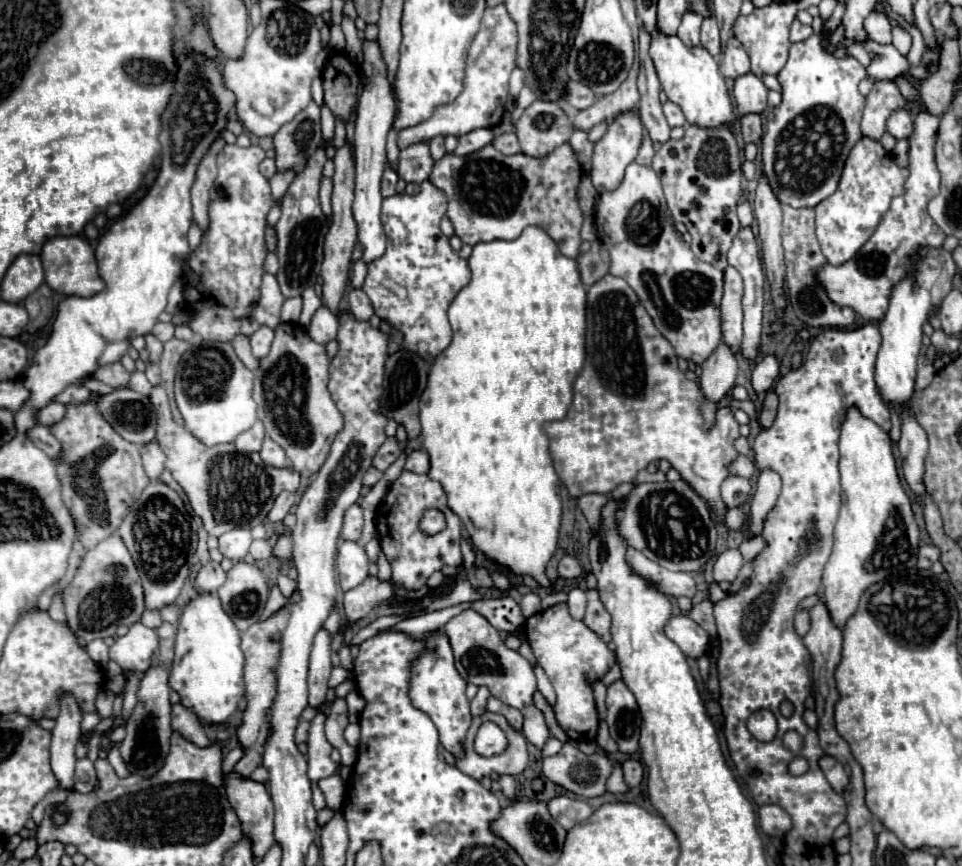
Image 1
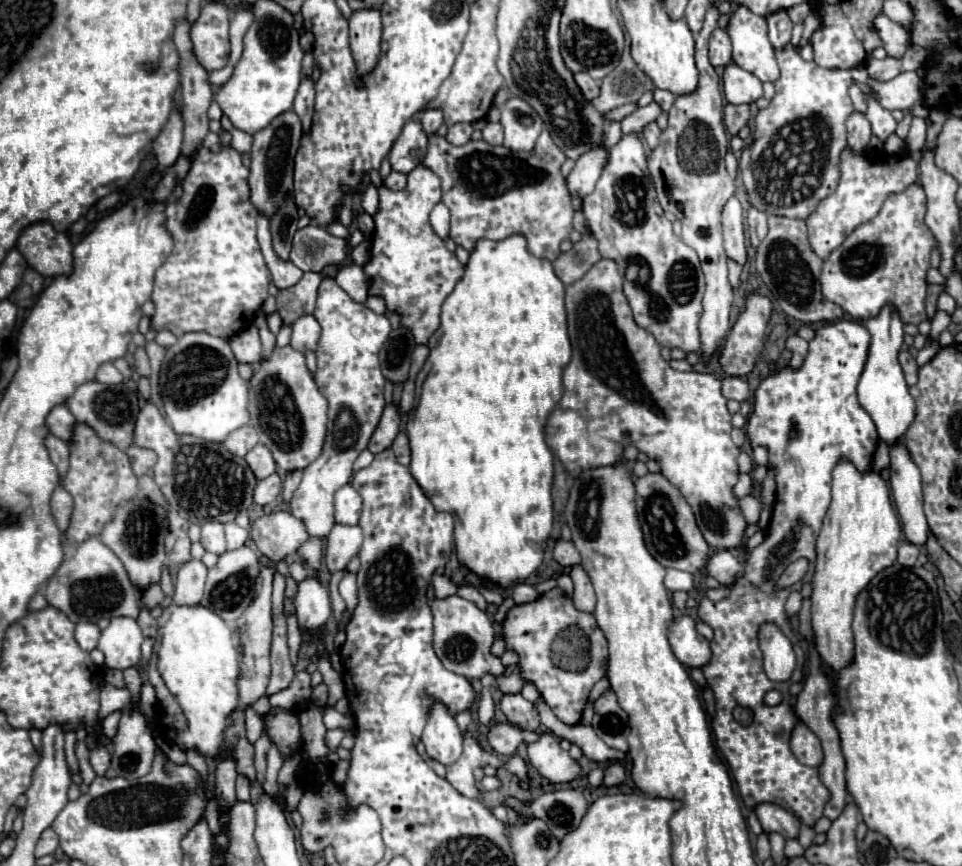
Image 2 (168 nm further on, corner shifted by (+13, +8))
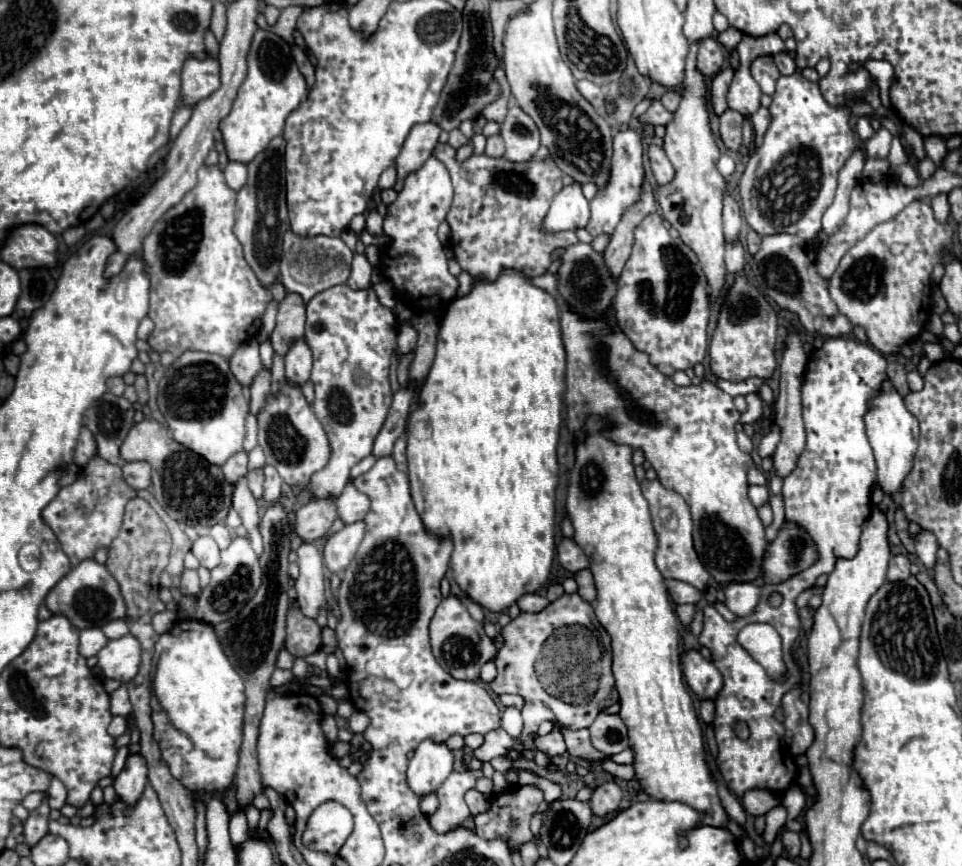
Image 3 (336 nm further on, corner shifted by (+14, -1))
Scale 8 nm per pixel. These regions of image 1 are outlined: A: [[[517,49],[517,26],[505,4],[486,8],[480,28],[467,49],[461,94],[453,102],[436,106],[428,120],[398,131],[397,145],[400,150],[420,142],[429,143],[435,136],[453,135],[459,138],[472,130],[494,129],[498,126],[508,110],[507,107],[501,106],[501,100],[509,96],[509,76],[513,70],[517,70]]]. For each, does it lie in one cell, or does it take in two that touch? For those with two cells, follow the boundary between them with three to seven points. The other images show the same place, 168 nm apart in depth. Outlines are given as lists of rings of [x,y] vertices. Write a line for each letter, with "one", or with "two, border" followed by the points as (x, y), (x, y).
A: one

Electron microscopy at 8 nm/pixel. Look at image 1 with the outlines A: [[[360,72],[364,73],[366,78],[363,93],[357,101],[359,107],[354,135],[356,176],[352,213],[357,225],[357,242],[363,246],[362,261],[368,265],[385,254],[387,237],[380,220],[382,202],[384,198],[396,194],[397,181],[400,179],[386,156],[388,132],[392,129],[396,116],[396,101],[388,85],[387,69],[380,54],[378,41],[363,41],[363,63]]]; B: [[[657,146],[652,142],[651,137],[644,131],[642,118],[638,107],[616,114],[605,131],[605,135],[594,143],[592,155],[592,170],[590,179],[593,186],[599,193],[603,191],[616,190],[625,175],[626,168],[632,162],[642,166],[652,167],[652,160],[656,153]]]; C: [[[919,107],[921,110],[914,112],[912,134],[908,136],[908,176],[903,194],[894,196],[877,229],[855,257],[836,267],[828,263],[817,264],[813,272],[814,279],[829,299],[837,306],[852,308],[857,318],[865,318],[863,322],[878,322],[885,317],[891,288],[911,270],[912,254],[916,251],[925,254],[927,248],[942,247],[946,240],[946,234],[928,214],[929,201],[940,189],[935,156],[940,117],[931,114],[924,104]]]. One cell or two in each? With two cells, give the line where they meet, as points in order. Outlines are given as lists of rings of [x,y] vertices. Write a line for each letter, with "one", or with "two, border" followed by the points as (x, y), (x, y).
A: two, border (388, 163), (382, 171), (379, 187), (383, 199)
B: two, border (645, 132), (640, 146), (634, 160)
C: one

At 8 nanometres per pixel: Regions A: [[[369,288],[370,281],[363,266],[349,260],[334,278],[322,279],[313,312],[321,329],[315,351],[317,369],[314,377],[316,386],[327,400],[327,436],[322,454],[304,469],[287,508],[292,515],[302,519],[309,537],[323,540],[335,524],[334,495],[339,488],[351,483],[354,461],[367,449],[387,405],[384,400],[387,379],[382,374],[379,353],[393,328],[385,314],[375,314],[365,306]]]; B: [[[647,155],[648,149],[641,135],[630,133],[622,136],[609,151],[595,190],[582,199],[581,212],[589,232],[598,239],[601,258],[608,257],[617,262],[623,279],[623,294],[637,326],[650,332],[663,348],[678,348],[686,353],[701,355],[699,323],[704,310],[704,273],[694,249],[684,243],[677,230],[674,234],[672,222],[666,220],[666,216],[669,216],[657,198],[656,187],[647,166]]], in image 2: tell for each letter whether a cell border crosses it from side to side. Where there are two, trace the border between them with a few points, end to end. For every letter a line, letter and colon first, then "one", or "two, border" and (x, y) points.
A: two, border (334, 278), (355, 301), (364, 303)
B: one

